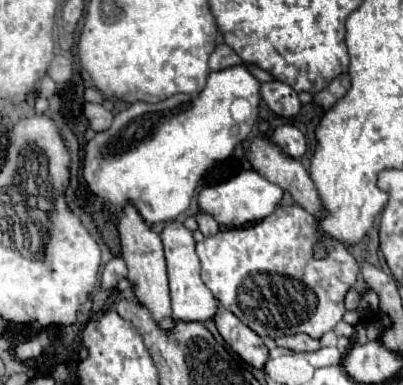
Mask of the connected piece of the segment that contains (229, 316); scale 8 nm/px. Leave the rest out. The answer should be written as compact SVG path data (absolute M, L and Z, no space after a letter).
M224 307L218 309L214 321L216 321L216 327L218 327L220 335L224 337L224 341L230 345L230 349L234 353L240 355L242 361L246 361L248 365L252 365L256 369L264 369L266 359L268 359L268 349L260 335L256 335L234 313L230 313Z

